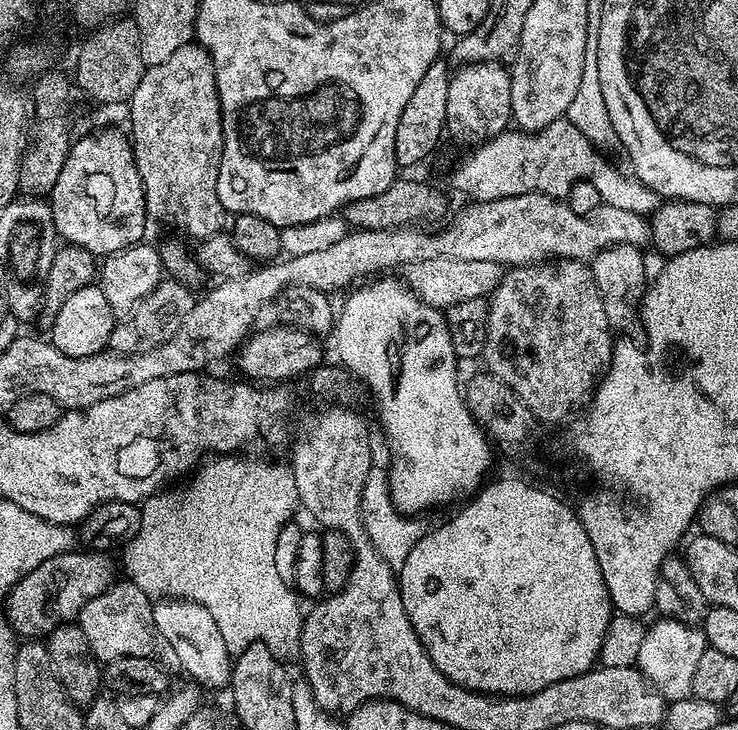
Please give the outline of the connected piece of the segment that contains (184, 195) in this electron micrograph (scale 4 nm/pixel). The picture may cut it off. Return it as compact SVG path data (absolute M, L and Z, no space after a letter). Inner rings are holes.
M189 42L174 51L166 62L145 67L144 77L142 82L138 82L138 90L134 90L130 107L130 147L136 159L138 174L142 178L149 217L153 221L161 220L164 224L173 224L192 236L200 236L199 238L221 235L230 220L216 189L224 149L224 123L220 113L220 95L216 89L212 56L207 48L201 48L199 43Z

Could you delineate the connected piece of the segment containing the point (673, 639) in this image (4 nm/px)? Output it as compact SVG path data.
M660 618L657 621L656 625L648 628L636 664L652 689L664 697L665 701L681 700L692 695L694 674L702 654L709 647L708 639L704 637L699 627L691 624L667 618Z

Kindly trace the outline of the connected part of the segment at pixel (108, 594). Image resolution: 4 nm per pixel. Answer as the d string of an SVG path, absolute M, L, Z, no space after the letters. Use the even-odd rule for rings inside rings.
M113 583L111 588L98 594L98 598L90 598L90 602L82 606L78 617L82 634L86 634L86 642L90 642L90 650L101 662L119 656L155 657L158 633L154 626L153 601L136 584L120 583Z

